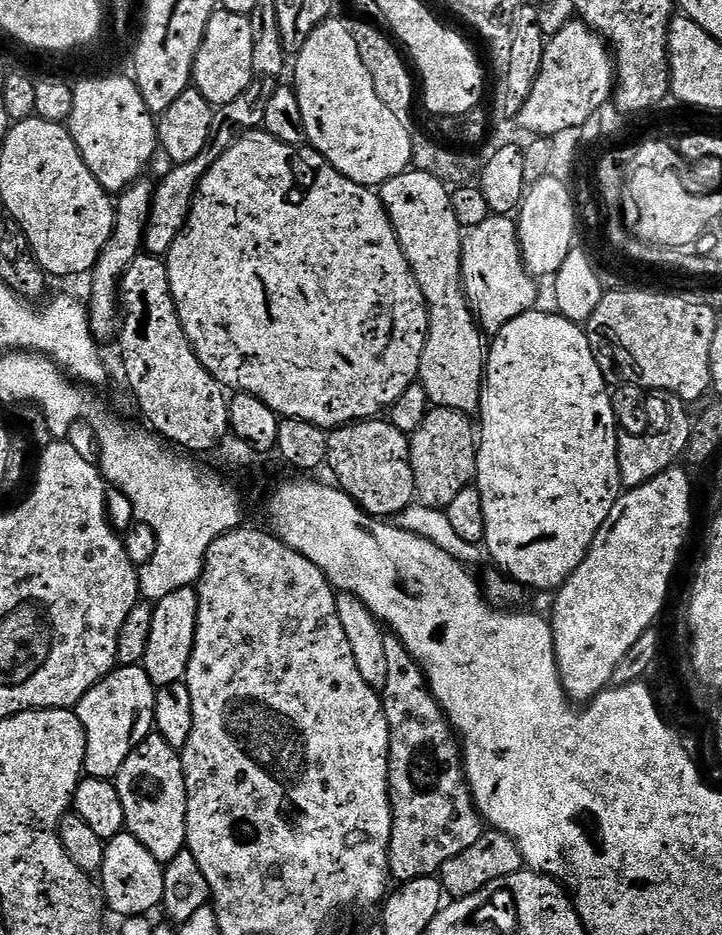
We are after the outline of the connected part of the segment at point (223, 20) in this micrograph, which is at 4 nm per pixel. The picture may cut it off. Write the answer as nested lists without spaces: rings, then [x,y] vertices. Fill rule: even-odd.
[[[217,10],[213,12],[192,67],[192,84],[213,106],[234,102],[250,86],[254,70],[254,30],[249,17]]]

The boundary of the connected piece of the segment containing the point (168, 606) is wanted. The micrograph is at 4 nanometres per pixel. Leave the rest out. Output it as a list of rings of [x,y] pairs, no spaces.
[[[195,587],[174,590],[166,598],[155,601],[154,622],[150,622],[150,642],[146,642],[143,668],[157,688],[179,684],[188,672],[190,654],[194,650],[194,634],[198,622],[198,594]]]

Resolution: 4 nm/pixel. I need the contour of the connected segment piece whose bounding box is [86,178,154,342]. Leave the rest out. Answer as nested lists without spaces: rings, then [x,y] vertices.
[[[148,178],[135,180],[125,192],[119,193],[115,201],[116,221],[114,230],[93,266],[90,279],[92,279],[92,293],[86,296],[86,307],[88,309],[88,321],[90,330],[97,341],[105,342],[117,335],[122,323],[122,309],[120,306],[120,279],[124,277],[124,271],[130,266],[130,262],[141,251],[144,242],[144,231],[148,225],[148,215],[152,205],[152,194],[154,191],[153,181]]]

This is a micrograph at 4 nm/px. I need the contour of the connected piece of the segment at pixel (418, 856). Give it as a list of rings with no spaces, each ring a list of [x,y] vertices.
[[[391,634],[385,635],[384,645],[386,646],[386,686],[382,689],[382,699],[384,702],[384,713],[388,719],[388,729],[390,730],[390,750],[388,751],[388,793],[392,803],[392,833],[390,834],[390,846],[388,847],[388,871],[391,879],[396,882],[413,880],[414,878],[426,878],[427,876],[436,876],[440,868],[450,858],[462,854],[462,850],[470,850],[474,842],[486,830],[486,821],[476,808],[476,803],[472,801],[472,791],[468,789],[468,782],[464,779],[464,766],[462,763],[462,749],[458,743],[457,737],[452,731],[451,724],[444,717],[444,711],[441,710],[439,702],[432,697],[432,691],[424,678],[424,672],[420,669],[415,658],[408,653],[406,646]]]

